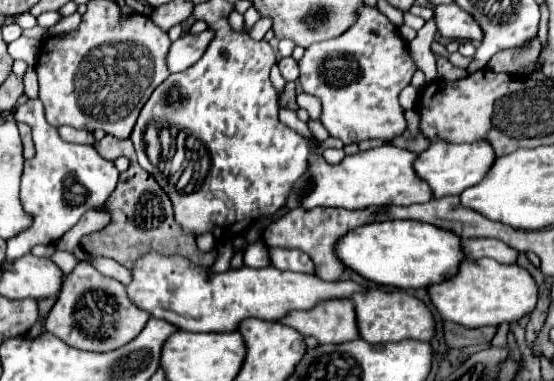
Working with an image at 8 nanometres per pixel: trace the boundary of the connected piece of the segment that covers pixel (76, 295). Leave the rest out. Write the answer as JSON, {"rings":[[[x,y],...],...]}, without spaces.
{"rings":[[[82,262],[74,268],[72,274],[66,276],[56,306],[50,310],[44,322],[44,330],[78,350],[110,352],[134,340],[142,332],[148,320],[150,314],[136,308],[128,300],[124,284],[120,284],[114,278],[102,276],[88,262]]]}

